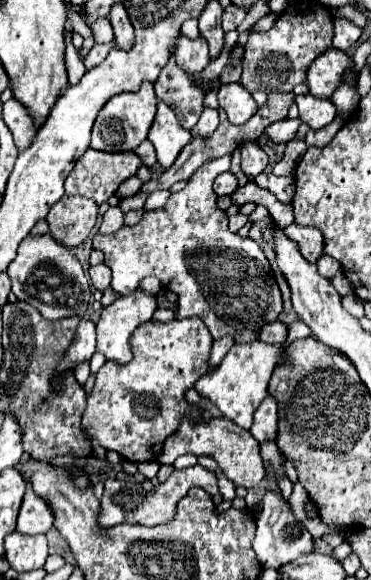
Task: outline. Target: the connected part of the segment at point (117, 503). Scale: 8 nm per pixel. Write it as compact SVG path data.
M200 464L182 468L182 470L174 470L166 482L160 482L156 488L152 488L148 492L138 482L108 478L104 482L102 512L98 516L98 522L118 520L118 522L132 522L132 524L140 524L140 526L158 526L162 522L168 522L174 516L178 502L188 494L190 488L204 488L208 494L218 494L218 478L212 470L208 470Z

